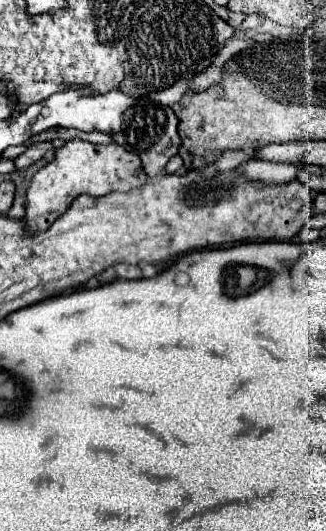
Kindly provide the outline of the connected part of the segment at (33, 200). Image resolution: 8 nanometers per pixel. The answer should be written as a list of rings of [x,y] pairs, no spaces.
[[[69,140],[31,180],[25,208],[27,230],[31,234],[47,230],[79,194],[105,196],[107,192],[129,192],[131,188],[145,182],[147,174],[143,172],[141,160],[135,154],[123,150],[119,144],[89,144],[83,140]]]

